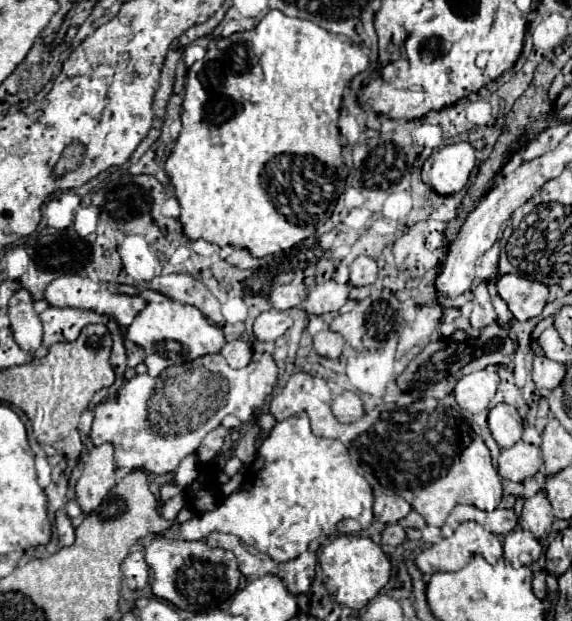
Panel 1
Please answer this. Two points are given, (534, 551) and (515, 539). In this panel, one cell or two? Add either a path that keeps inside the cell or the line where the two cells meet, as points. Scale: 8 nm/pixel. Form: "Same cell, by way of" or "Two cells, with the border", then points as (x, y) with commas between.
Same cell, by way of (536, 547), (520, 548)

